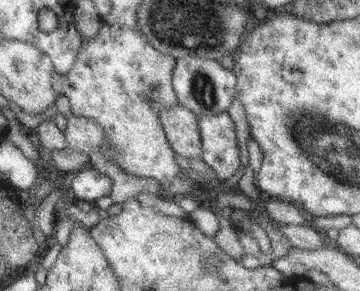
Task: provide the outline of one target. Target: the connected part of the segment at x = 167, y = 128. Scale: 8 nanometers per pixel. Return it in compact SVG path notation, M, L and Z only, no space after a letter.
M178 103L159 109L159 120L172 151L188 159L201 159L201 137L194 112Z

